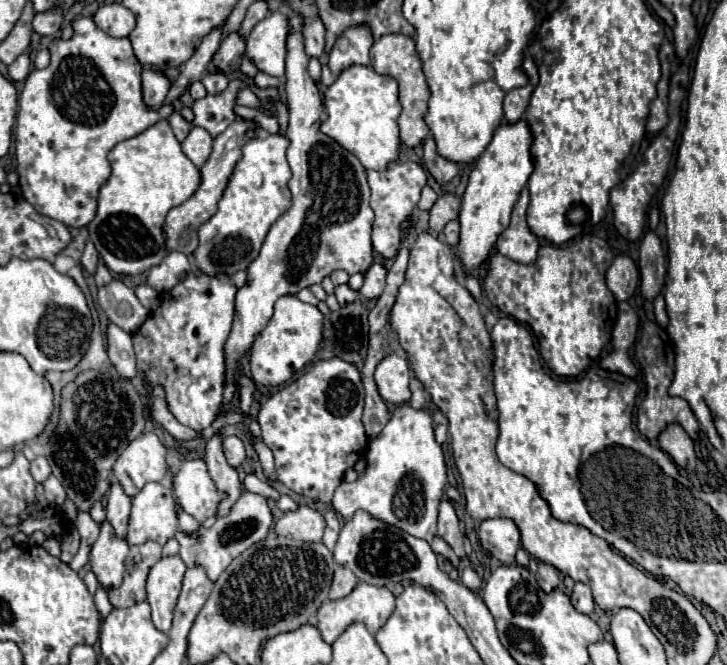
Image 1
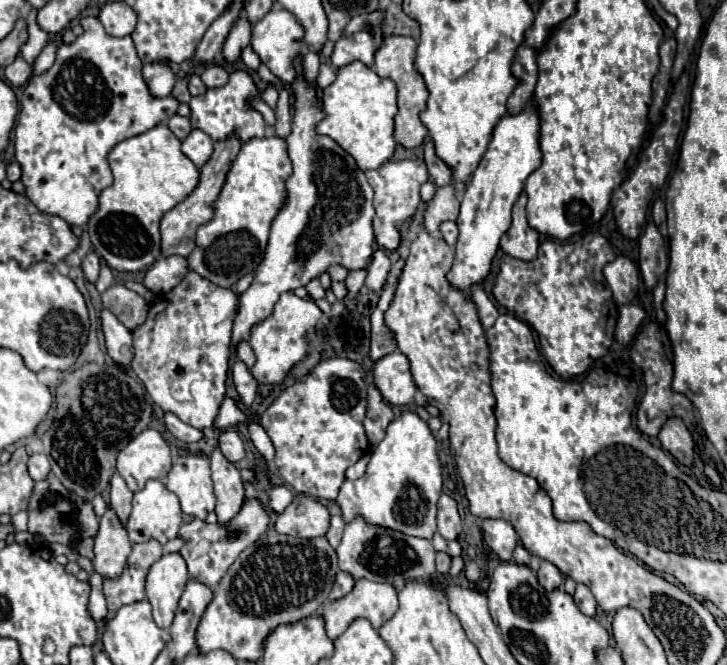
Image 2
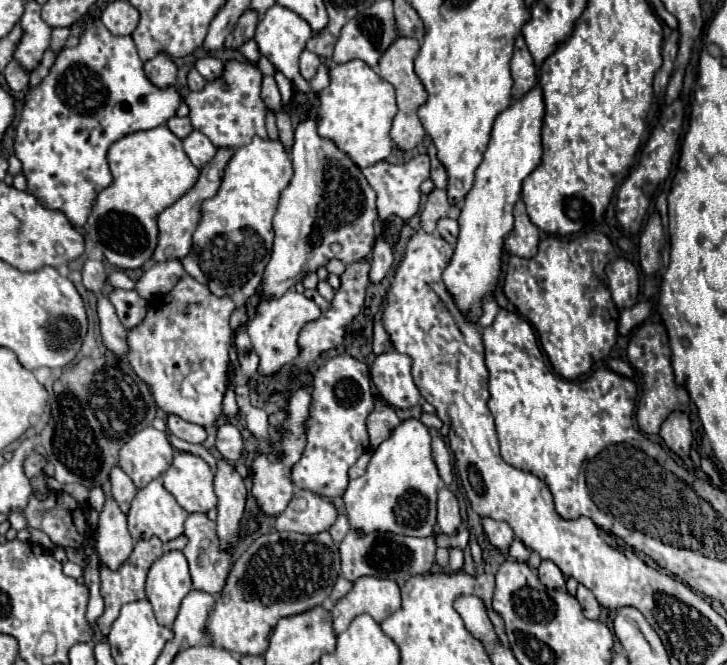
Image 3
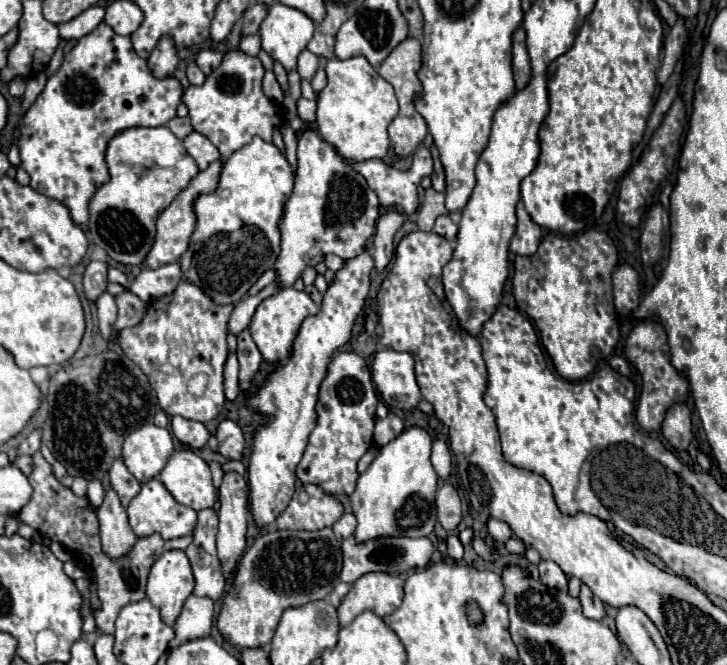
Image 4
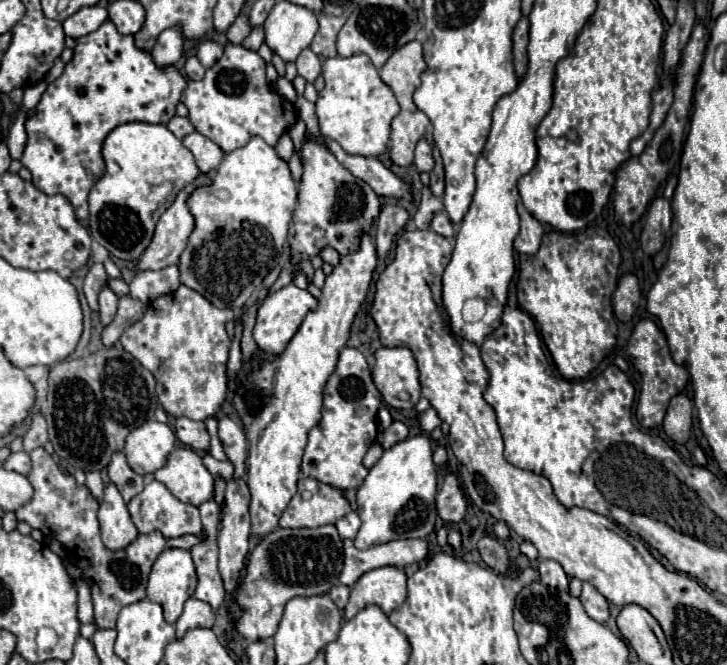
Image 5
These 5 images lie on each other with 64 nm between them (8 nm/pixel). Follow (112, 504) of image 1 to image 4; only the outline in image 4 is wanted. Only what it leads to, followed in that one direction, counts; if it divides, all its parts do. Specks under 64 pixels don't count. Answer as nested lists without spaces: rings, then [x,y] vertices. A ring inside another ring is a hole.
[[[122,458],[112,464],[112,468],[110,468],[110,482],[112,482],[112,488],[118,494],[122,506],[128,508],[130,500],[140,492],[140,482],[128,472],[128,468],[122,462]]]

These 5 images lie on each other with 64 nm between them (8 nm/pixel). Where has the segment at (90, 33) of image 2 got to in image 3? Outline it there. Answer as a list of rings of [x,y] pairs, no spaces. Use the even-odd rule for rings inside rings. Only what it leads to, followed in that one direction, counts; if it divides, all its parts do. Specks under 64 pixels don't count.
[[[92,18],[80,36],[80,44],[60,50],[50,74],[26,92],[22,118],[16,126],[14,150],[22,162],[22,174],[28,182],[28,192],[34,194],[48,210],[60,210],[74,226],[84,226],[100,190],[112,184],[112,174],[106,162],[108,148],[134,132],[150,130],[166,124],[180,106],[176,88],[160,90],[144,74],[144,64],[130,36],[112,36],[108,28]]]

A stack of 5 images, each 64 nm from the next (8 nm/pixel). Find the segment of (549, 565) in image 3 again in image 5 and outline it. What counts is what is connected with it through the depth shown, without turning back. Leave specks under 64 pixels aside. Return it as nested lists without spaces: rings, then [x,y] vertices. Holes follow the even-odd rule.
[[[540,560],[538,572],[540,572],[540,582],[544,586],[548,586],[550,590],[558,590],[558,592],[568,590],[570,578],[566,576],[566,572],[562,570],[562,566],[558,562],[554,562],[554,560]]]

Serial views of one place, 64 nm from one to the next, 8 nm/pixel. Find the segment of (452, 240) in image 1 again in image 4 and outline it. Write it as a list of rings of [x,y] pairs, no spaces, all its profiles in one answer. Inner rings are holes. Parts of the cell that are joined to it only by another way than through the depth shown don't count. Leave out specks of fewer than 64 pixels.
[[[440,216],[440,218],[436,218],[434,232],[440,234],[440,236],[444,236],[446,240],[454,242],[456,240],[456,234],[458,234],[458,226],[452,222],[450,216]]]

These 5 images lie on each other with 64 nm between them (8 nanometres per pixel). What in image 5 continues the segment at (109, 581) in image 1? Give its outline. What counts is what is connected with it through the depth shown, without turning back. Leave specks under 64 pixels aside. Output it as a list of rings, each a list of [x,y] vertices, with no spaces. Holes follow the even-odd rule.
[[[114,484],[106,486],[104,490],[104,500],[100,502],[98,510],[98,522],[104,546],[112,552],[126,548],[138,536],[138,530],[130,520],[128,508]]]

